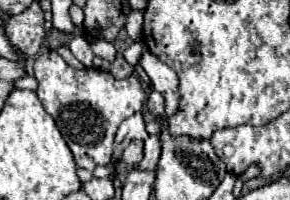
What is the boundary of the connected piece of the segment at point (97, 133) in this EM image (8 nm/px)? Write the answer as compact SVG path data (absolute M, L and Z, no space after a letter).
M53 50L37 56L33 68L39 82L37 96L45 110L53 116L75 156L77 166L85 170L107 166L111 162L113 138L119 124L135 112L143 110L143 86L137 74L131 74L125 80L117 80L109 72L101 70L75 70Z

